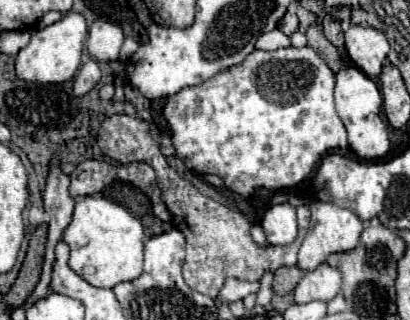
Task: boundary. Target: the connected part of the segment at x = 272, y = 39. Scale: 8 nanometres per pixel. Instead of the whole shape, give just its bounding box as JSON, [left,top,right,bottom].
[256,29,290,51]

